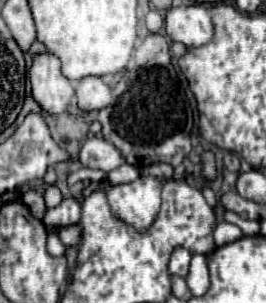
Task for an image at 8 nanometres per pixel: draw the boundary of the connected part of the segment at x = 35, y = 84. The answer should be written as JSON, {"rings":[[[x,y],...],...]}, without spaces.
{"rings":[[[50,52],[36,56],[30,68],[30,82],[32,98],[48,114],[62,114],[74,98],[72,82],[62,76],[58,58]]]}

